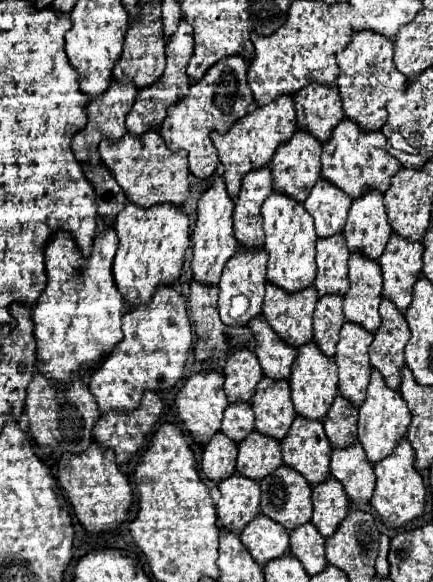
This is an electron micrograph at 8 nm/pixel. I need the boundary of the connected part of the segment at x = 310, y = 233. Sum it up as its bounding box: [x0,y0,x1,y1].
[261,190,315,292]

